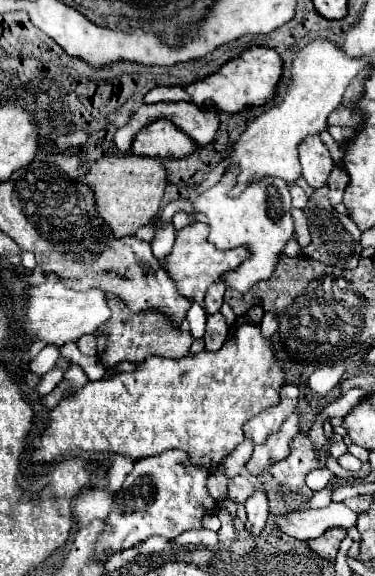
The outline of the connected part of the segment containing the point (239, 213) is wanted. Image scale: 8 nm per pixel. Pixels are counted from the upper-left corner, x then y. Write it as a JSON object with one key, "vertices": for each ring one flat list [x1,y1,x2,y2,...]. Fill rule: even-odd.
{"vertices":[[227,167,221,181,215,183,209,191,201,193,199,199,193,201,193,209,203,213,209,221,211,233,209,241,215,243,219,249,233,249,233,247,247,247,251,249,251,259,241,263,235,271,227,271,223,281,237,289,239,293,249,291,249,287,261,279,269,279,273,267,277,265,277,257,283,253,287,239,293,237,293,217,291,217,291,195,287,181,279,177,263,177,259,181,249,183,237,197,231,197,229,191,237,185,239,167]]}

